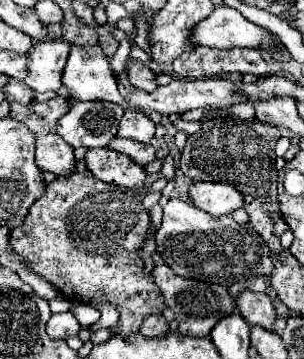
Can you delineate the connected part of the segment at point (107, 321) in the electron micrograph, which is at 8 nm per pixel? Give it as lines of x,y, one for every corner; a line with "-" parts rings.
103,305
103,307
101,307
101,319
91,327
91,333
95,333
97,329
103,329
103,327
111,327
111,325
115,325
117,319
119,319
119,315
117,315
115,311
117,311
117,309
111,307
111,305

